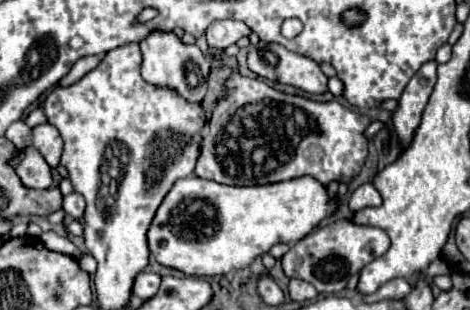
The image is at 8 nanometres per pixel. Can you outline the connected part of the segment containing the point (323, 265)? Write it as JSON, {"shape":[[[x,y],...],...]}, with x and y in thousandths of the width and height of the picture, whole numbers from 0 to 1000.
{"shape":[[[709,713],[670,739],[632,777],[602,829],[602,874],[611,894],[657,906],[679,945],[721,945],[738,926],[747,887],[764,881],[781,848],[815,823],[828,797],[823,752],[802,732],[764,732],[751,713]]]}

